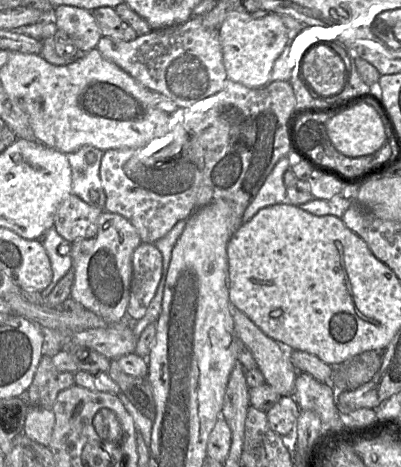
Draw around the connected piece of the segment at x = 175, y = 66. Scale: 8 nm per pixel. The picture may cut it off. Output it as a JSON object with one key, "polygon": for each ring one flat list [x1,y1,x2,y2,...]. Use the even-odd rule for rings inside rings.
{"polygon":[[193,16,181,25,153,30,133,41,126,42,102,36,97,49,139,84,151,92,168,97,180,110,196,108,207,103,228,79,219,30,203,26,200,16]]}

